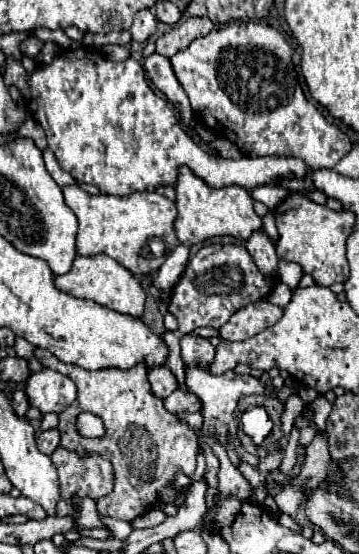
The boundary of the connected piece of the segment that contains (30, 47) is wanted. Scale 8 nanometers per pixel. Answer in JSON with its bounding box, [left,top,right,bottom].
[19,36,43,58]

